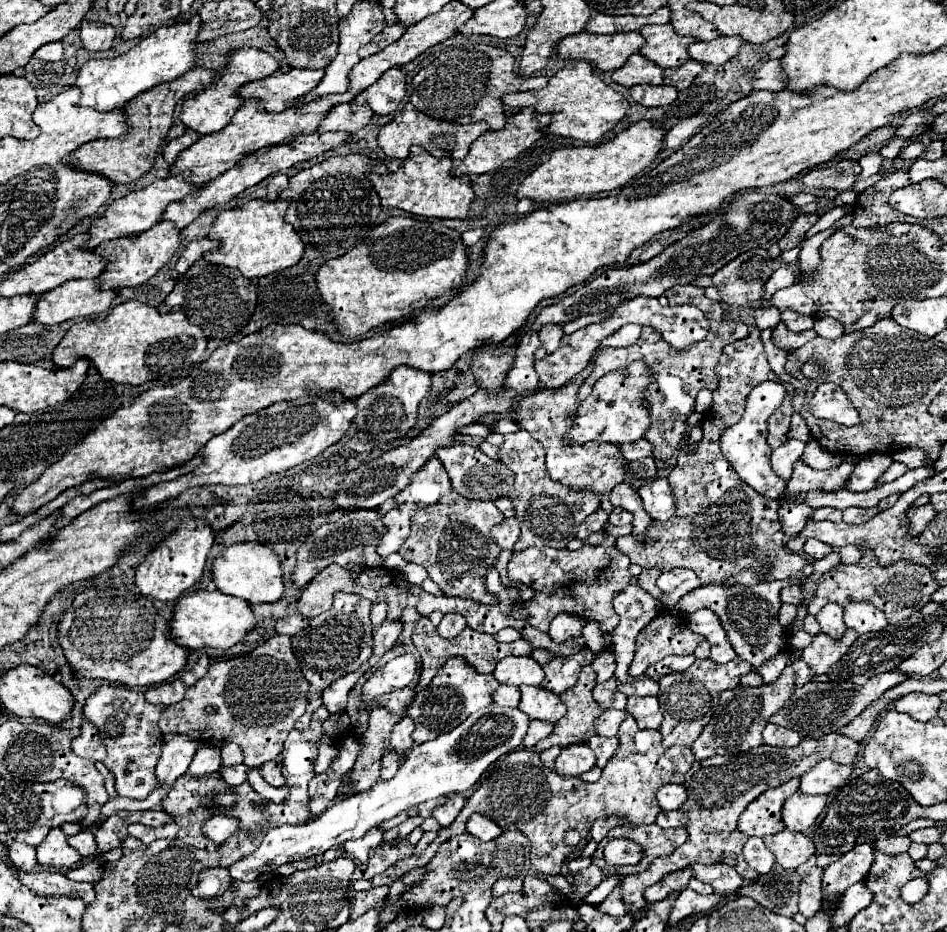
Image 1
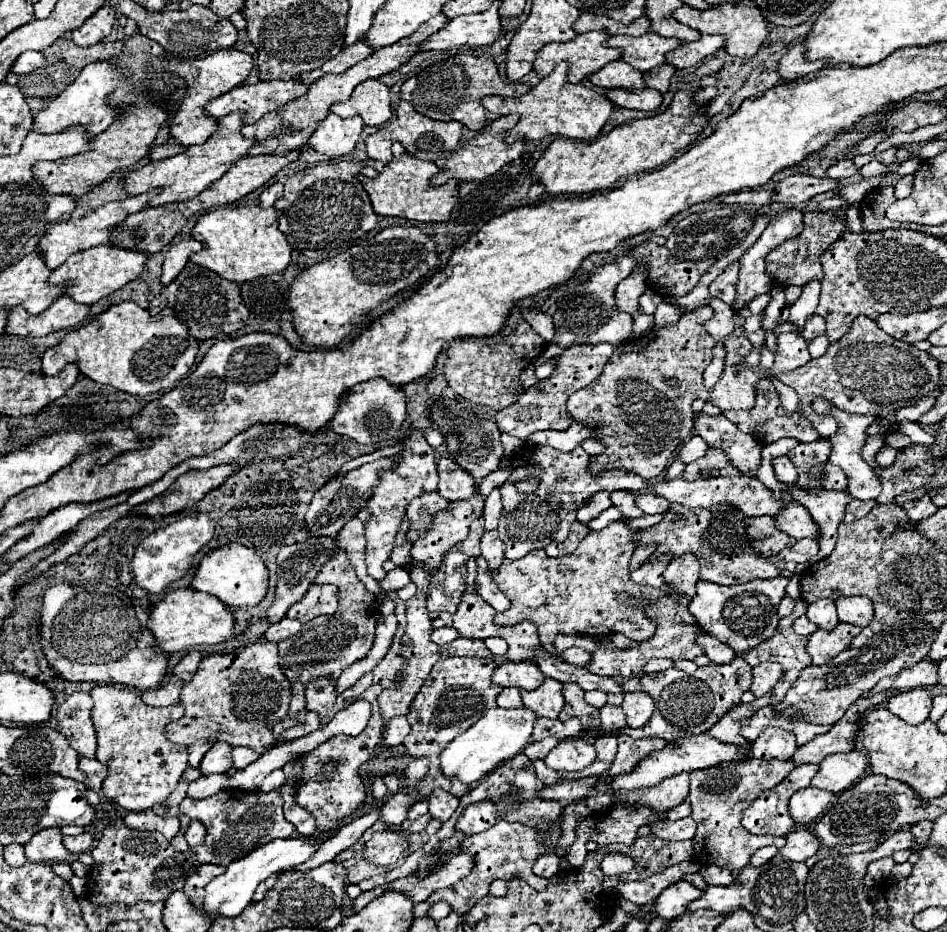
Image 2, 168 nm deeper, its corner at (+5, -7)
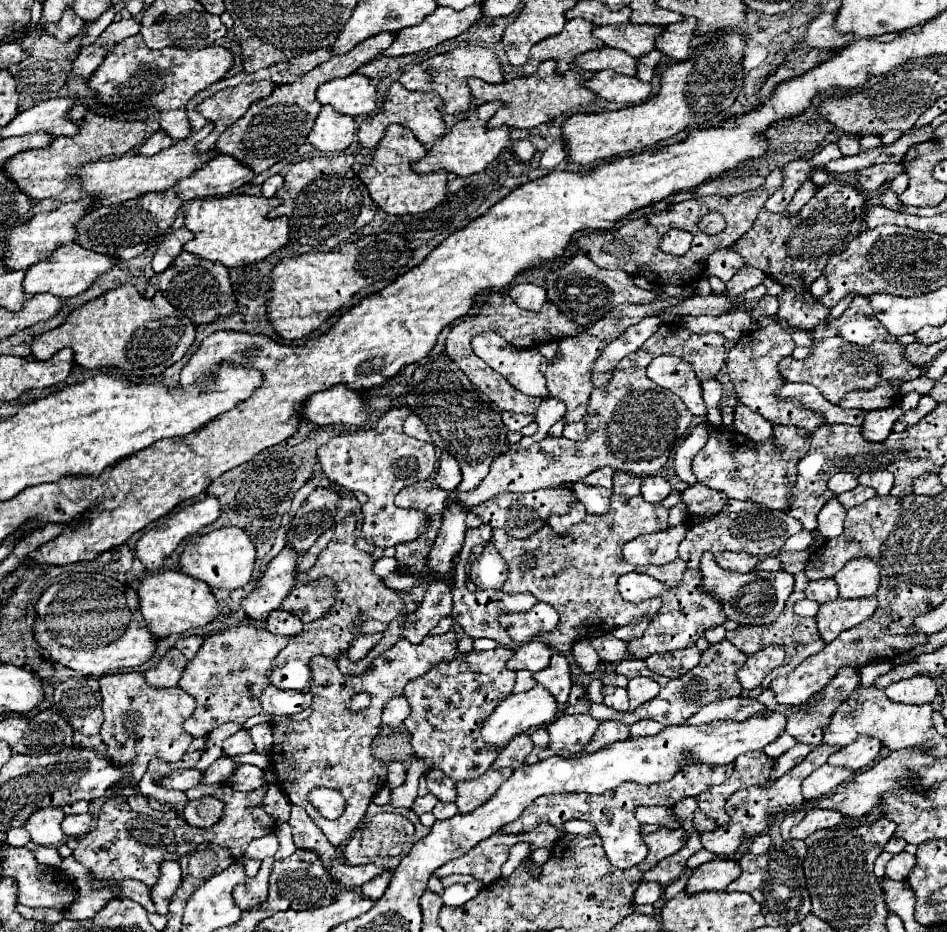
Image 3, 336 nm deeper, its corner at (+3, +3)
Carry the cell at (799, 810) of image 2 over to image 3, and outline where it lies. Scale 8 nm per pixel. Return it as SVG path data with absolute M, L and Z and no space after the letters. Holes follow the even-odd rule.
M822 765L812 775L808 775L802 783L804 799L820 799L828 793L832 793L840 783L850 779L854 771L848 771L848 767L832 767Z

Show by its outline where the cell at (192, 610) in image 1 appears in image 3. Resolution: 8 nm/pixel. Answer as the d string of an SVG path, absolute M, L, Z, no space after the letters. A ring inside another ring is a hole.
M162 571L144 577L138 587L138 599L140 599L140 613L146 619L146 627L158 639L174 633L182 635L192 627L202 627L210 623L218 615L218 603L210 587L180 571Z

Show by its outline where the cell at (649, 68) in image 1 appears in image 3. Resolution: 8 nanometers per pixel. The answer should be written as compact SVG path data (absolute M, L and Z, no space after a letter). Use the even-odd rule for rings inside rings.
M600 47L588 53L580 53L576 57L576 65L586 71L612 69L622 75L636 75L636 59L620 49L610 49L610 47Z

